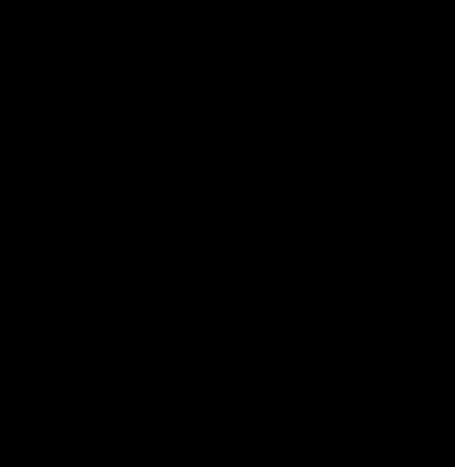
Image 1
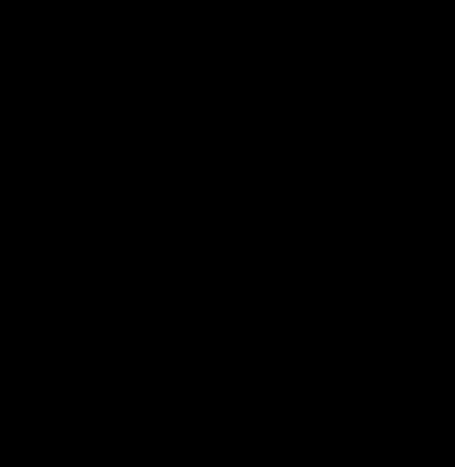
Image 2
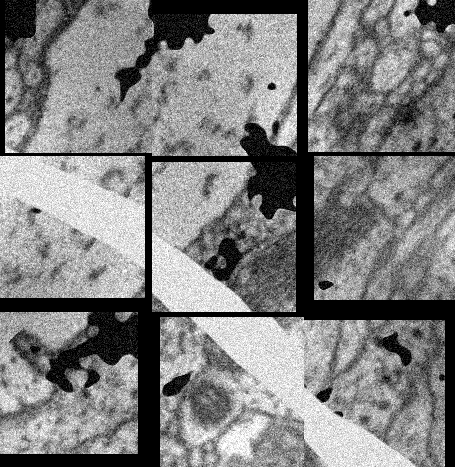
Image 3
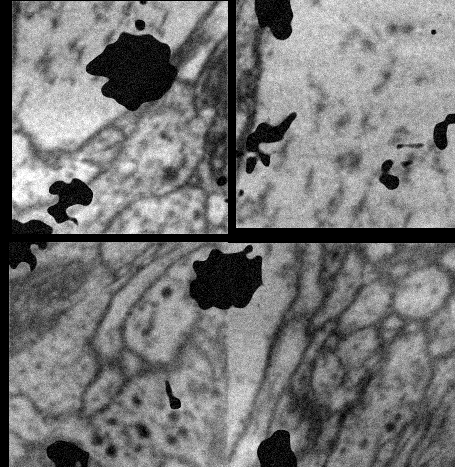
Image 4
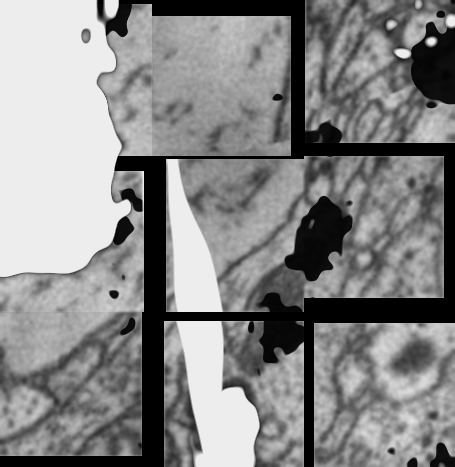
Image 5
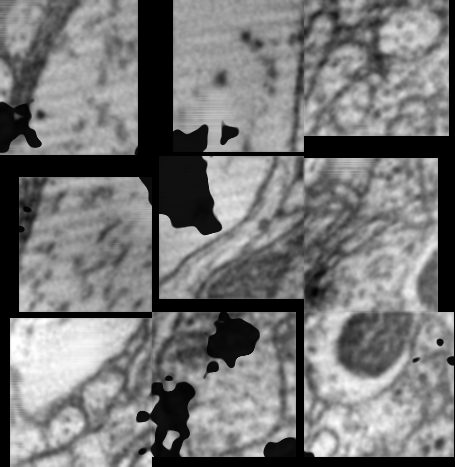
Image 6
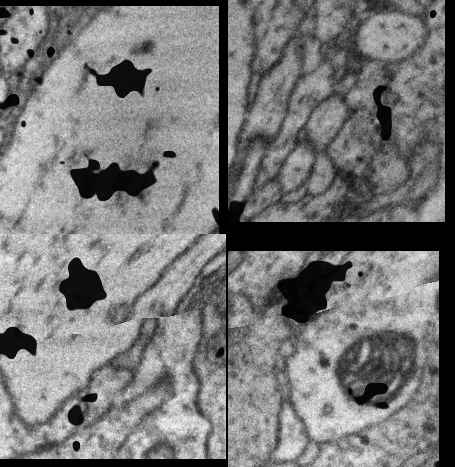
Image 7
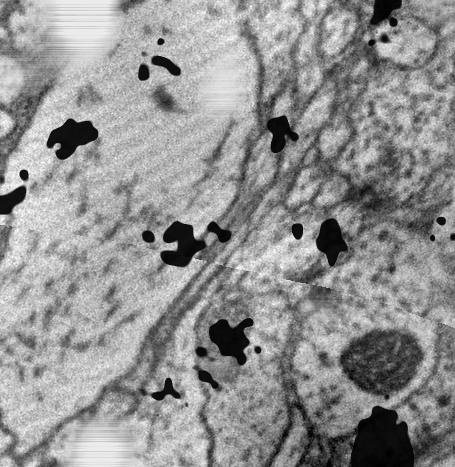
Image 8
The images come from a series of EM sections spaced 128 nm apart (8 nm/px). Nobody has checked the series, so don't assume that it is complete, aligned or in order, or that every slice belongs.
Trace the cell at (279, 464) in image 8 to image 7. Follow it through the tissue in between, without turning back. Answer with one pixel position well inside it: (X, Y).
(293, 439)

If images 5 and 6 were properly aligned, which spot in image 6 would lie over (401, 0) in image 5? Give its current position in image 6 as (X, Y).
(383, 0)

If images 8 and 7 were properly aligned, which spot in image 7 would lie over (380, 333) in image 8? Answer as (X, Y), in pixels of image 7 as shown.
(366, 343)

